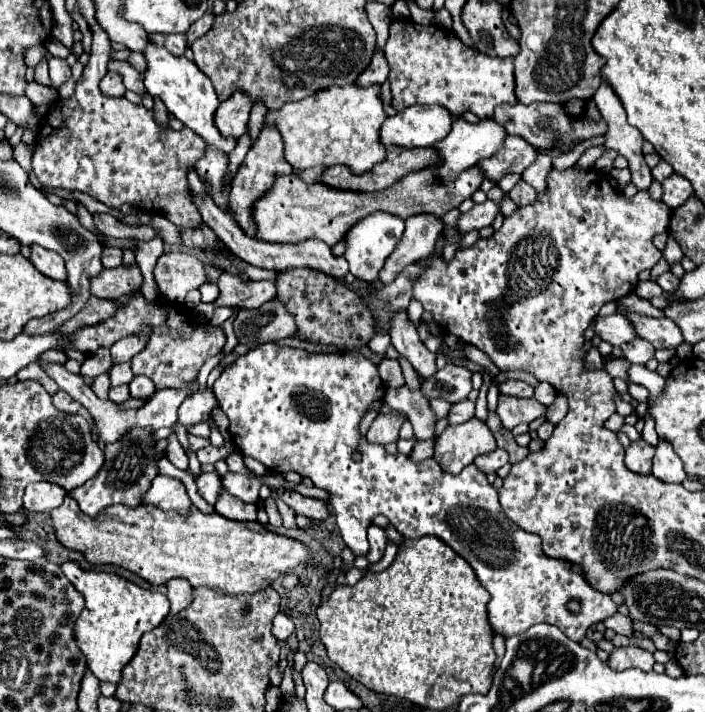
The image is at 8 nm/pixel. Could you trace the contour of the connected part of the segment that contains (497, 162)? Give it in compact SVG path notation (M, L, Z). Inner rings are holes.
M508 137L504 147L496 155L476 163L484 177L490 181L500 181L506 173L522 173L536 159L536 149L520 137Z

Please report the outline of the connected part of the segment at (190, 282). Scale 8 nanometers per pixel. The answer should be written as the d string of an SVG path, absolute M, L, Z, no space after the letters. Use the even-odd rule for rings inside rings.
M184 249L164 253L154 267L154 277L170 303L184 303L190 289L198 289L208 281L204 261Z

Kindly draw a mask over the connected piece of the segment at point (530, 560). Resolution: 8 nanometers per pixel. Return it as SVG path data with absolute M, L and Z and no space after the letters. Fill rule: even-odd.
M264 343L262 347L248 351L228 365L212 389L218 399L218 407L230 419L232 441L244 457L260 461L272 473L284 475L288 471L296 471L302 477L312 479L316 487L330 493L328 503L334 509L340 535L356 557L364 557L368 553L366 529L380 513L390 519L394 529L404 539L420 539L424 535L438 537L470 563L478 581L492 595L488 603L488 619L492 629L496 633L504 633L504 637L522 633L536 623L550 623L556 625L568 639L580 643L590 625L604 621L618 611L610 595L600 595L594 591L582 575L570 571L570 563L546 557L542 553L540 537L522 531L504 515L496 489L488 483L486 475L478 467L468 465L458 475L452 475L442 471L436 459L424 459L416 463L408 455L390 455L382 445L368 443L368 439L358 431L358 423L364 417L368 405L384 397L384 383L378 375L378 367L364 355L308 353L304 349ZM354 451L362 455L360 461L352 459ZM572 599L580 601L578 613L568 609Z

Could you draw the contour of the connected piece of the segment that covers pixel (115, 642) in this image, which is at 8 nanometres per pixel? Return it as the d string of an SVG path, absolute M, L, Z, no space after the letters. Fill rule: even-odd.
M66 561L62 565L68 581L84 595L86 611L80 613L76 621L76 643L88 661L88 669L100 679L110 683L120 683L124 665L134 657L138 641L146 631L158 627L170 613L168 597L158 591L142 589L114 573L82 571L76 563Z

